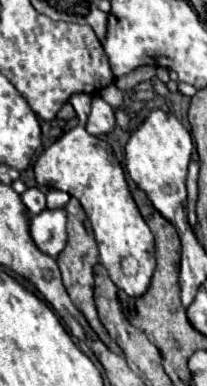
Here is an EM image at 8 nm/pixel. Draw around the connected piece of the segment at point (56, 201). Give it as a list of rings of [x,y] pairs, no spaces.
[[[50,190],[48,192],[48,208],[54,210],[54,208],[64,208],[66,202],[70,200],[70,196],[66,192],[60,192],[60,190]]]

